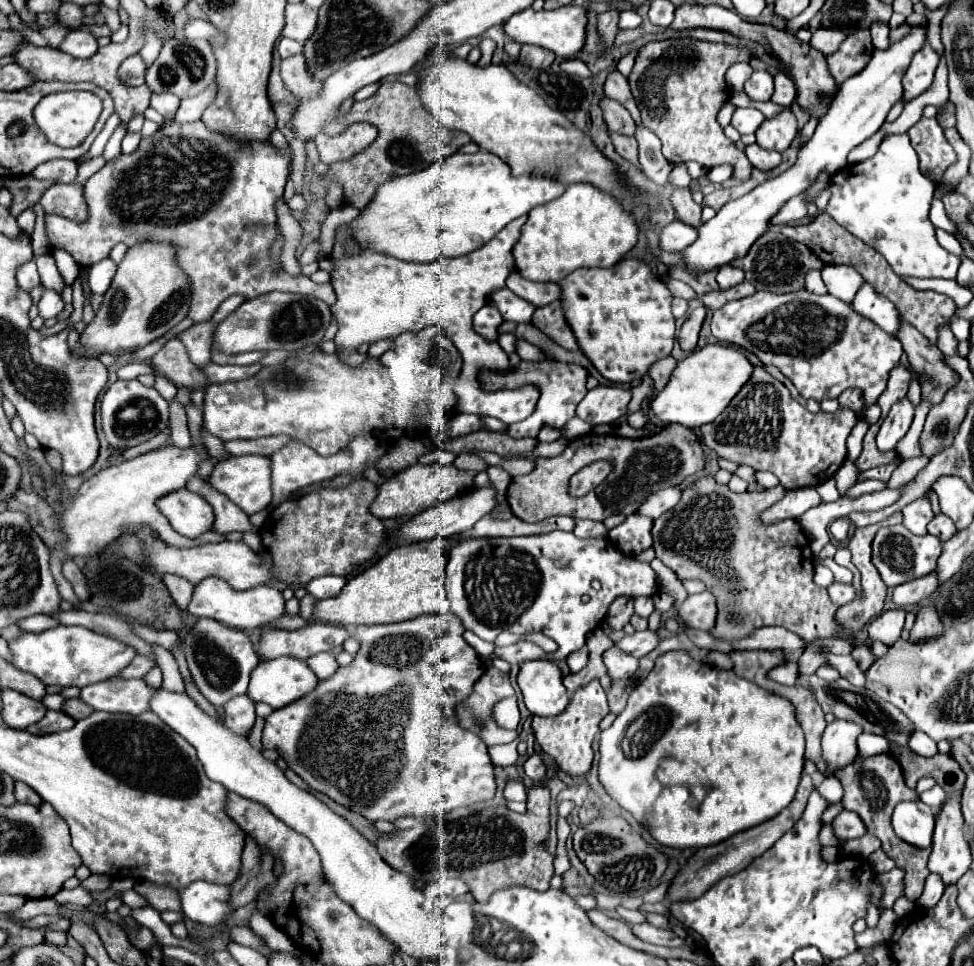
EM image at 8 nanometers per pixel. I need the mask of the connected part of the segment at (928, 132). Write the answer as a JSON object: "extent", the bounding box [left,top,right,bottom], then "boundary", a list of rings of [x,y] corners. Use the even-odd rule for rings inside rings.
{"extent":[906,117,956,187],"boundary":[[[920,117],[920,121],[906,133],[920,157],[920,171],[924,173],[924,177],[930,179],[936,187],[942,185],[944,171],[956,163],[956,153],[946,141],[938,121],[934,117]]]}

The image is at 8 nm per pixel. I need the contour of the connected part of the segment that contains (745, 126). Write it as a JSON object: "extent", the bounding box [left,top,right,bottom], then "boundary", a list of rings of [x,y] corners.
{"extent":[730,107,764,133],"boundary":[[[738,107],[732,115],[730,125],[738,131],[738,133],[754,133],[758,129],[758,125],[764,121],[764,115],[758,109],[752,107]]]}

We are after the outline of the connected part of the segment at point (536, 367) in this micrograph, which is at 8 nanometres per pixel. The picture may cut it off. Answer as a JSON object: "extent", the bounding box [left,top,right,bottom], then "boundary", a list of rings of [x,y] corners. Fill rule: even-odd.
{"extent":[478,351,588,439],"boundary":[[[546,351],[544,353],[544,359],[540,361],[520,361],[520,365],[516,367],[510,367],[508,371],[490,371],[490,369],[482,369],[480,375],[478,375],[478,383],[480,383],[480,389],[482,391],[494,391],[494,389],[515,389],[524,384],[532,383],[540,387],[542,391],[542,397],[536,405],[536,411],[534,415],[530,415],[528,419],[520,421],[520,423],[514,423],[514,425],[508,425],[506,427],[506,433],[514,439],[522,439],[522,437],[538,437],[540,429],[544,425],[550,425],[550,427],[562,427],[568,419],[574,417],[574,411],[578,407],[578,403],[584,399],[586,395],[586,377],[588,377],[588,371],[578,365],[578,363],[566,363],[566,361],[558,361],[558,359],[552,359]]]}

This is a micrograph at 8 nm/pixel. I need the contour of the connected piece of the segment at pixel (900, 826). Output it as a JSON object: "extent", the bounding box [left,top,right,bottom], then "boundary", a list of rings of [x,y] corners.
{"extent":[892,801,934,849],"boundary":[[[902,801],[894,809],[892,827],[902,841],[928,849],[934,831],[934,811],[922,801]]]}

